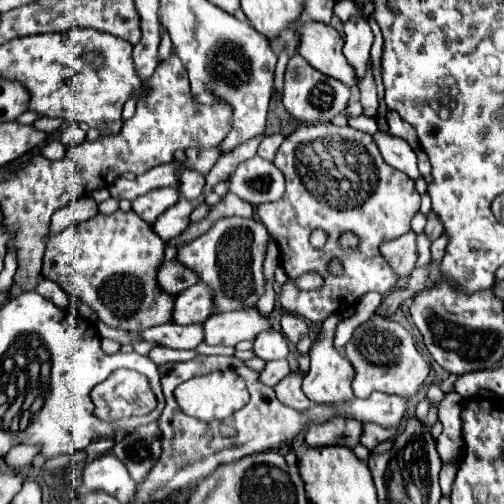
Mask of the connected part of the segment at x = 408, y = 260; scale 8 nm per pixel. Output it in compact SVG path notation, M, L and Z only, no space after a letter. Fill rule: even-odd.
M410 230L408 234L404 234L398 240L386 242L382 248L384 258L390 262L390 266L394 268L394 272L400 278L408 278L410 272L416 266L418 260L418 248L416 248L416 234Z

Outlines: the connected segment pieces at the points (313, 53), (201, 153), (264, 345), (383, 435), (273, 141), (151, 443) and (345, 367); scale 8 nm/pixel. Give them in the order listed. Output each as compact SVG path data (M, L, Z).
M296 22L292 28L302 34L298 46L300 56L304 56L322 74L342 80L348 88L358 86L356 70L342 54L344 38L332 26L320 22Z
M216 146L216 148L202 148L202 150L190 148L190 150L186 150L186 156L188 156L186 168L194 168L200 174L206 174L214 166L214 162L220 158L220 146Z
M268 328L264 330L264 334L258 334L258 338L254 338L252 342L252 352L262 358L264 362L268 360L280 360L288 356L288 340L282 332Z
M364 424L364 434L360 434L360 444L366 448L374 448L384 440L390 440L396 434L396 430L390 428L382 428L378 424Z
M266 134L266 136L262 138L260 146L258 146L258 156L272 162L274 156L276 156L276 150L278 150L280 144L282 144L282 140L284 140L282 134L270 134L270 136Z
M158 422L136 428L132 434L124 436L124 440L116 442L112 450L116 458L120 458L120 462L124 462L128 468L132 480L140 484L158 462L162 452Z
M332 314L332 318L326 318L324 324L322 324L322 330L318 334L318 340L312 344L310 348L310 358L312 358L312 364L310 364L310 370L308 374L304 376L304 382L302 382L302 392L306 394L306 398L310 402L316 402L316 404L336 404L336 402L348 402L354 398L354 392L352 392L352 378L354 378L354 370L352 366L348 364L348 360L344 358L342 352L338 352L334 346L332 346L332 340L334 340L334 330L336 330L336 324L340 322L340 314Z

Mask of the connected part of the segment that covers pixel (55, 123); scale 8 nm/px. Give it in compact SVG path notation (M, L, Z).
M38 118L34 124L32 124L36 130L40 130L40 132L46 132L46 134L52 134L54 130L58 130L60 126L62 126L62 120L58 120L58 118Z

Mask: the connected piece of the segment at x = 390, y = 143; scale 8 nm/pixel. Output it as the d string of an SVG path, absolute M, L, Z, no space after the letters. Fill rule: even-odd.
M378 130L374 134L374 142L376 142L376 146L378 146L378 150L380 150L386 164L402 170L412 180L416 180L420 176L418 166L416 166L416 154L414 154L412 146L406 140L396 138L390 132Z

